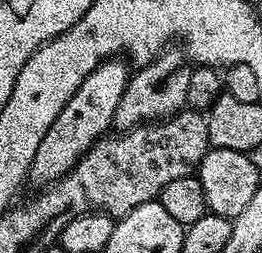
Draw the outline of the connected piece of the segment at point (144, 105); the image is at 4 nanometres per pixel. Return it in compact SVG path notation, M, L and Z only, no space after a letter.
M174 49L163 50L149 64L138 66L131 73L130 82L124 88L124 96L120 96L120 104L116 104L115 131L133 130L135 126L157 123L172 117L186 106L188 76L192 66L185 49Z

